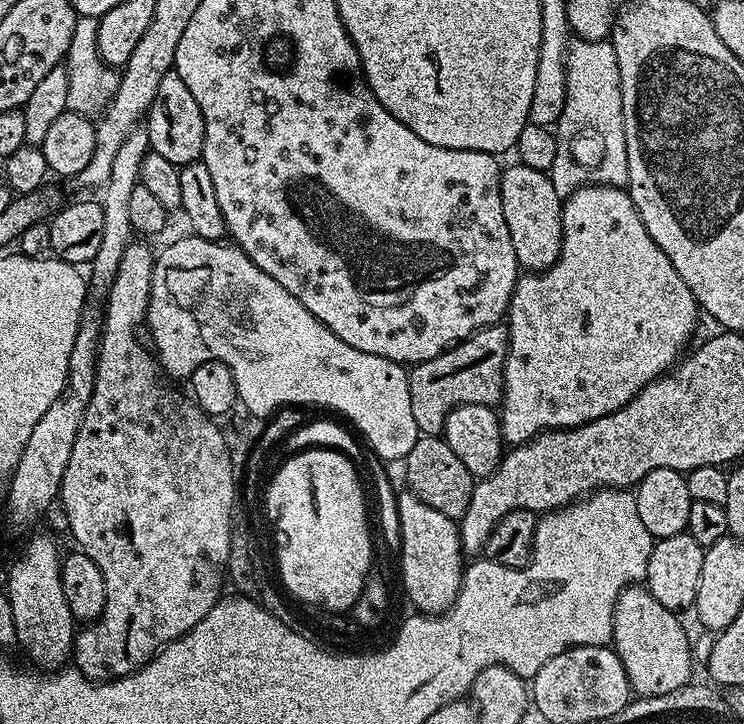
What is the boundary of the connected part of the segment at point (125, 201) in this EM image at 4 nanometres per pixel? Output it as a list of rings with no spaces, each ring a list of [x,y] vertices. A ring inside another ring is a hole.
[[[141,122],[129,134],[126,142],[122,142],[122,147],[114,158],[114,166],[110,166],[110,178],[102,188],[102,193],[104,192],[104,197],[102,197],[104,206],[102,246],[98,246],[98,254],[92,259],[90,265],[90,271],[92,271],[92,276],[90,272],[90,292],[93,297],[107,297],[108,287],[114,282],[117,270],[120,268],[122,254],[133,241],[134,233],[130,226],[130,213],[128,213],[130,193],[134,191],[134,186],[140,183],[140,166],[149,151],[148,126],[147,123]]]

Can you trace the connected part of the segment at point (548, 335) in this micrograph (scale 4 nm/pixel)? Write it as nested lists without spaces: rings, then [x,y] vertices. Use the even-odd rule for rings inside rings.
[[[588,184],[567,197],[563,205],[564,237],[556,264],[547,268],[545,272],[528,272],[521,275],[512,292],[512,301],[508,303],[506,309],[508,356],[504,359],[504,398],[499,405],[498,415],[504,442],[508,446],[524,444],[527,440],[533,440],[540,432],[547,432],[553,428],[576,428],[580,424],[617,412],[622,406],[631,402],[632,398],[640,393],[640,389],[646,387],[651,380],[667,373],[677,363],[678,357],[689,347],[688,339],[696,328],[698,305],[694,294],[690,294],[690,286],[686,286],[686,282],[678,278],[678,270],[674,270],[674,262],[670,262],[670,258],[666,258],[658,242],[650,238],[634,202],[624,188],[612,188],[608,184]]]

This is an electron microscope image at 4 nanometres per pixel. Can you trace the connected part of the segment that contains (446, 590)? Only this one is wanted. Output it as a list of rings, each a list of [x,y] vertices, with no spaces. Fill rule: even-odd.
[[[404,490],[399,493],[398,518],[401,520],[401,544],[399,548],[400,576],[404,579],[404,592],[413,604],[413,609],[424,614],[447,612],[448,607],[460,589],[460,579],[464,577],[466,556],[460,547],[460,530],[457,521],[446,518],[446,514],[438,514],[434,506],[426,506],[411,492]]]

